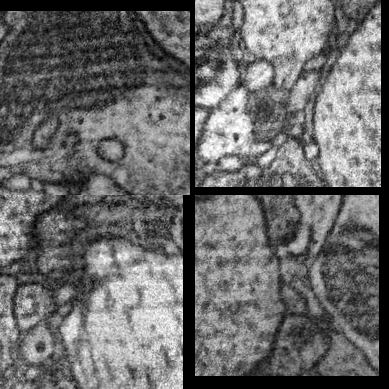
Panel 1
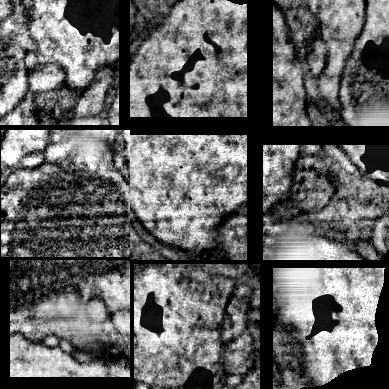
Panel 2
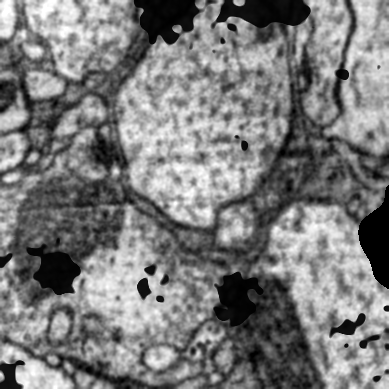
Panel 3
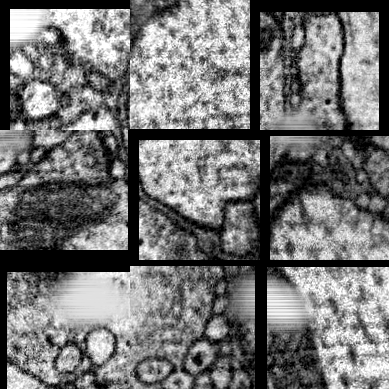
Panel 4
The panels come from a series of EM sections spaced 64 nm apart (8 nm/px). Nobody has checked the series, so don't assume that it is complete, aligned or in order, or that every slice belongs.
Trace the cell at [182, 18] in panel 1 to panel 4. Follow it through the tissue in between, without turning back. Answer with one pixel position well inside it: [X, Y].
[203, 99]

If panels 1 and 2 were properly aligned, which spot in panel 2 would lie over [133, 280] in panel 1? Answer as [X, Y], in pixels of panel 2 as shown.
[350, 289]

